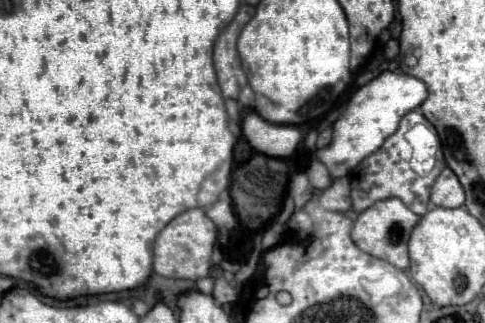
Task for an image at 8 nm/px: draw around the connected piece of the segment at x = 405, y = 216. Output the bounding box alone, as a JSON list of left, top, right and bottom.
[351,197,419,269]

